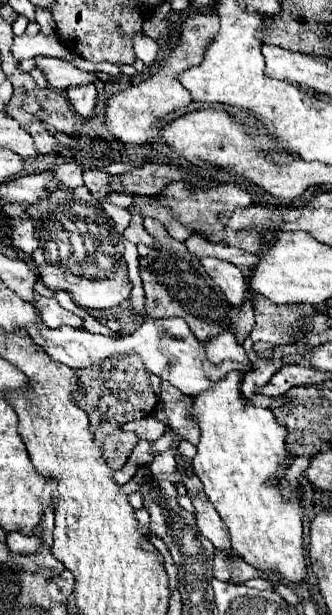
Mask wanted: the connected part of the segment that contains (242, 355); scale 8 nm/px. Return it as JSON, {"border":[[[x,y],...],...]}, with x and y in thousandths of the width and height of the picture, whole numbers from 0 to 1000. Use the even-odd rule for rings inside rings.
{"border":[[[693,535],[660,543],[639,554],[627,554],[620,574],[639,590],[669,590],[675,584],[705,584],[705,587],[747,595],[747,605],[762,602],[735,566],[714,556],[705,538],[693,538]]]}

